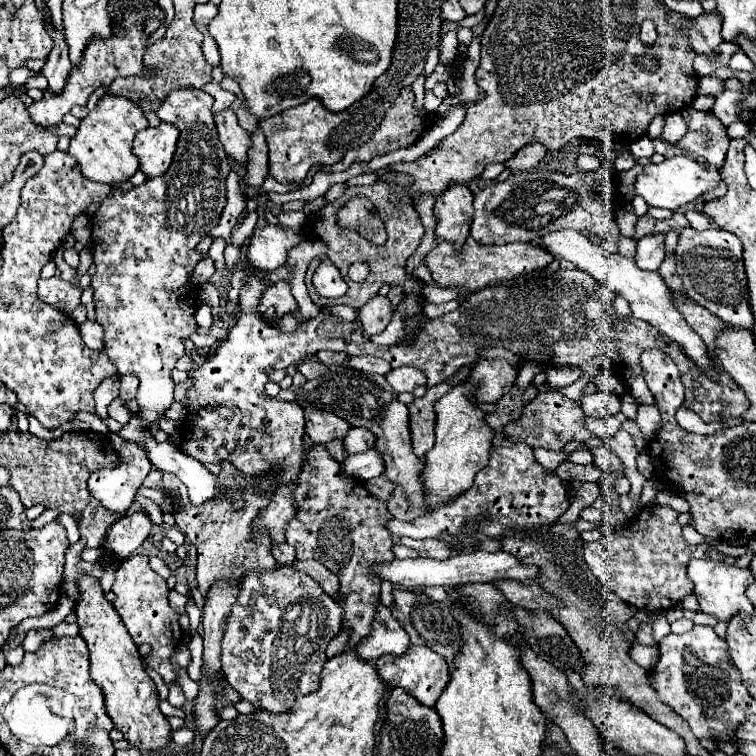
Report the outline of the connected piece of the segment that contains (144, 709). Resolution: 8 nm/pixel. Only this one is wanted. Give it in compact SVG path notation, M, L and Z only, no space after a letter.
M89 574L79 578L81 600L75 604L77 624L81 628L81 638L87 642L91 652L91 678L101 686L105 694L107 714L115 722L115 728L123 734L131 748L139 752L157 752L169 746L171 726L159 710L159 696L155 682L143 670L143 660L133 644L125 624L115 612L113 604L105 600L99 580Z

